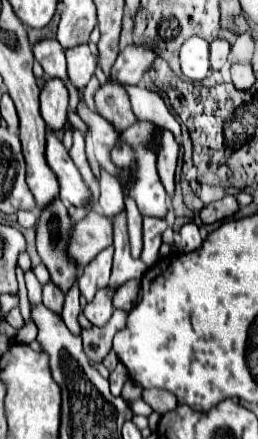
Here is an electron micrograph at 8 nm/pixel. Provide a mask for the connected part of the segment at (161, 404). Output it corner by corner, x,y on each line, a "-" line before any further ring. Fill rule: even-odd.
154,388
144,390
144,402
148,402
152,410
156,410
158,414
166,414
178,406
178,400
174,398
174,394
166,390
154,390

